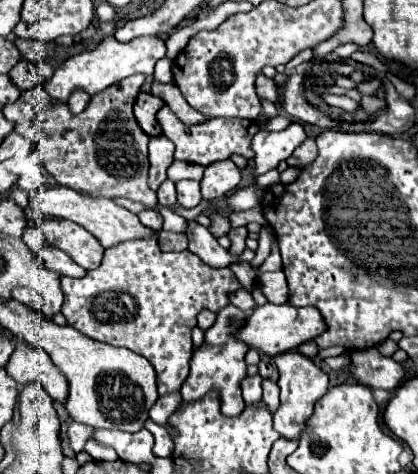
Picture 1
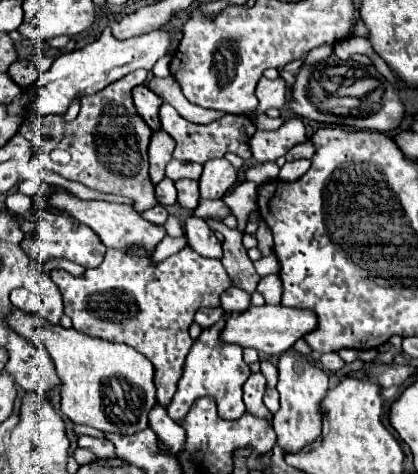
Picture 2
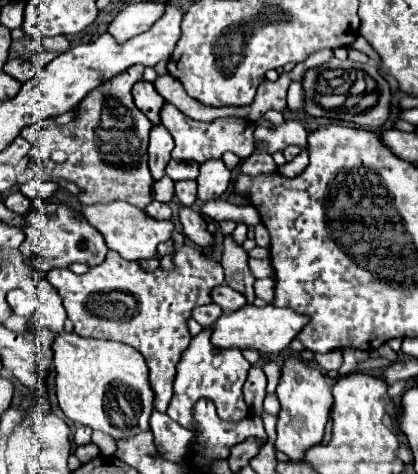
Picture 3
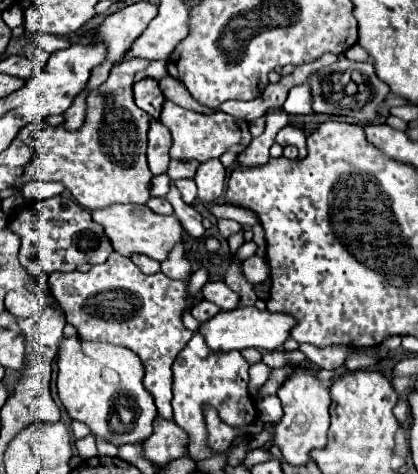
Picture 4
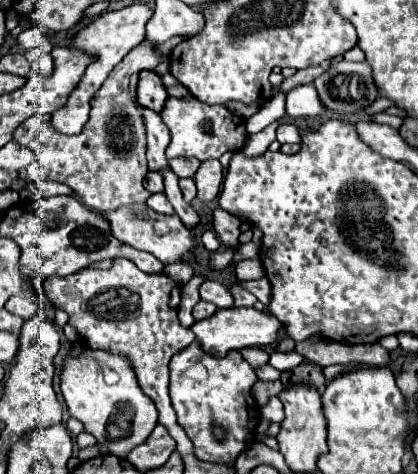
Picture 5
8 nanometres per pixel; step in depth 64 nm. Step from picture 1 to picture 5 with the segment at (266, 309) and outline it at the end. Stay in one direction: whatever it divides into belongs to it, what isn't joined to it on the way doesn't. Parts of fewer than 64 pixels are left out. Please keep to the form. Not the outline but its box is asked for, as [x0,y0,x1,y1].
[192,308,284,356]

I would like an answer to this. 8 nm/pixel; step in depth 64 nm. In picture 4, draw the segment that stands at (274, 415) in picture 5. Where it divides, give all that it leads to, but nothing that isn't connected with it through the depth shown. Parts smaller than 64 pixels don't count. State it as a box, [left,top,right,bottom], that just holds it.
[258,396,282,422]

